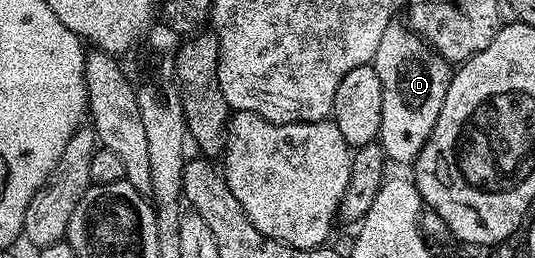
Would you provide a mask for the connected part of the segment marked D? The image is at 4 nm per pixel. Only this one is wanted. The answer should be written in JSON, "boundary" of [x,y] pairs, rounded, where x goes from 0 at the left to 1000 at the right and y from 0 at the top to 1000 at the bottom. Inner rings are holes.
{"boundary":[[[736,81],[708,155],[693,256],[708,283],[708,333],[716,341],[708,566],[729,636],[770,640],[806,531],[813,469],[821,469],[821,422],[828,422],[828,376],[836,376],[839,341],[843,252],[755,85]]]}

